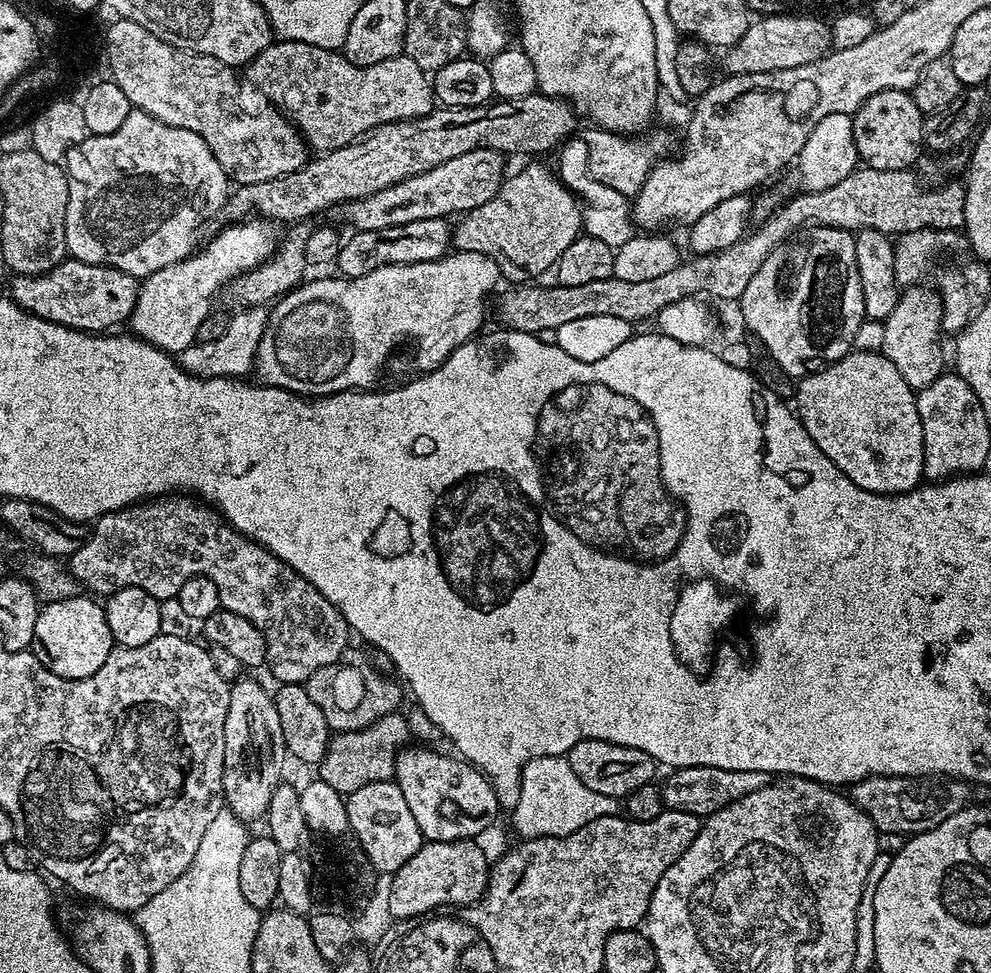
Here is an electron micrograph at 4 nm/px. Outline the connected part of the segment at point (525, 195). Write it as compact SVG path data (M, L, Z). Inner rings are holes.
M528 164L521 172L511 176L512 173L501 183L500 189L494 194L494 198L490 198L490 202L478 206L472 212L463 213L461 220L464 221L455 225L452 243L456 252L476 252L480 256L489 256L507 279L509 276L516 280L514 282L528 282L533 279L531 276L540 276L543 272L551 273L555 269L566 246L570 246L581 235L582 216L580 220L580 212L576 209L577 197L569 191L565 181L561 177L560 181L542 165Z

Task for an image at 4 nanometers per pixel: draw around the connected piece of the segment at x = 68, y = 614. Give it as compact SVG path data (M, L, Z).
M57 598L41 607L36 623L35 643L44 647L43 655L50 661L53 672L62 678L77 680L94 674L94 670L106 662L114 641L100 604L96 605L92 600L72 599L76 598Z

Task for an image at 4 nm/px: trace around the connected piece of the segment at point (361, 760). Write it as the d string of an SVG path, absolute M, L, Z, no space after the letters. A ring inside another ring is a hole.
M384 714L379 718L381 720L365 732L344 730L331 737L328 753L318 765L319 779L324 780L327 786L338 793L351 794L368 781L385 779L386 774L393 771L392 753L397 747L396 742L407 738L408 724L400 714Z

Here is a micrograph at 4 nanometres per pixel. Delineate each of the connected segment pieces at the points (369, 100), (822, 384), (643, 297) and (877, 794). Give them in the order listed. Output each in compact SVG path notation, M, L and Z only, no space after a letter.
M285 40L273 42L266 50L262 50L262 54L253 56L250 63L246 65L246 72L248 72L247 83L257 88L273 104L282 105L283 111L291 114L295 123L305 133L318 131L321 120L325 130L328 131L329 145L332 146L339 145L341 141L351 142L357 139L358 134L371 132L374 121L415 120L418 116L427 116L434 108L434 88L430 83L429 73L414 66L414 62L403 54L390 58L386 62L378 62L369 68L363 68L350 63L339 51L331 48L314 46L297 40Z
M845 351L839 360L825 363L821 372L809 371L799 381L801 384L796 388L794 411L818 450L822 450L822 454L826 454L826 458L830 458L830 462L834 462L834 466L850 478L850 482L880 496L908 492L919 485L924 476L924 439L916 392L902 378L902 374L898 374L898 366L884 357L883 351L851 351Z
M676 266L659 278L643 282L627 282L612 277L581 286L534 285L522 284L515 287L518 289L503 294L498 314L505 329L532 335L544 334L546 330L554 332L567 322L587 316L615 316L638 324L640 320L657 317L659 311L676 301L691 298L688 288L692 288L692 272L680 272Z
M868 776L865 780L857 780L855 784L851 785L850 798L856 803L856 805L866 813L868 817L874 822L874 826L881 833L884 832L904 832L903 834L915 834L918 832L925 832L933 828L938 822L942 822L950 816L950 814L956 814L958 810L969 807L970 801L968 800L972 796L969 781L961 780L959 778L909 778L907 776Z

